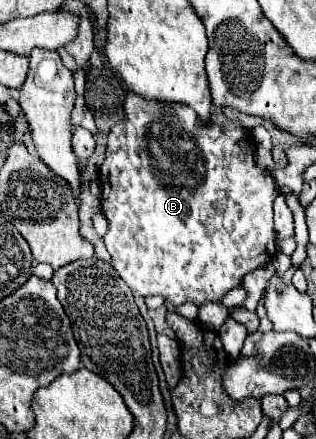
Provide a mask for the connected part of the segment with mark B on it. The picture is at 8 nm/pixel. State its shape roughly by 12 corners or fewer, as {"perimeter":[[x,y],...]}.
{"perimeter":[[128,93],[100,165],[134,293],[220,301],[278,253],[240,121]]}

